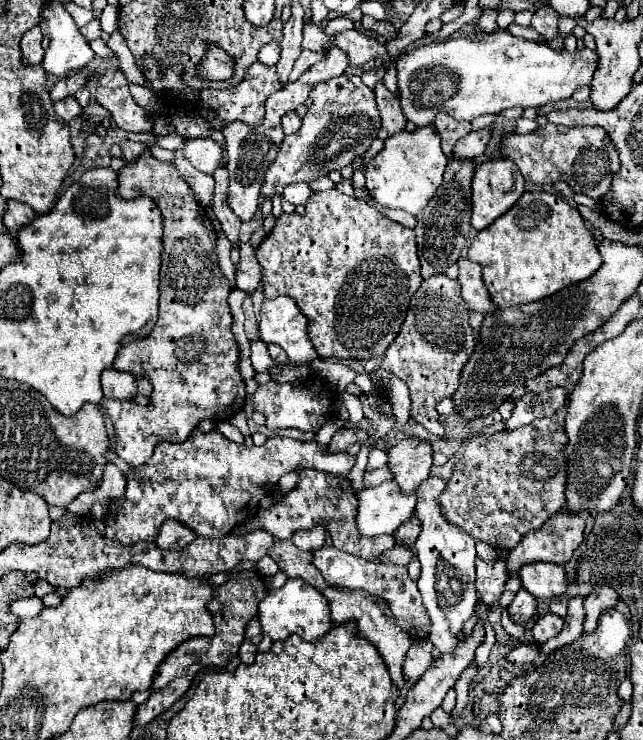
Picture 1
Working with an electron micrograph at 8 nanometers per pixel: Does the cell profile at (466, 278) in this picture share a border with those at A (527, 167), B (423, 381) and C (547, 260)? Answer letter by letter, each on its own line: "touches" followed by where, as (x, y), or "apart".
A: apart
B: touches (460, 295)
C: touches (482, 280)

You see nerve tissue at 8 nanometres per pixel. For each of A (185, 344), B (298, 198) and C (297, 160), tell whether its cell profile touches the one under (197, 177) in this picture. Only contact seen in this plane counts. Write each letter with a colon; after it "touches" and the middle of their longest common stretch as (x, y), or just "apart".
A: touches (188, 185)
B: apart
C: apart

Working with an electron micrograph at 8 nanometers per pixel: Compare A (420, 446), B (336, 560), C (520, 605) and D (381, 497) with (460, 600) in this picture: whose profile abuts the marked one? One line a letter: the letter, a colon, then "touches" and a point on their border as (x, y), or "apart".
A: touches (423, 481)
B: touches (425, 608)
C: apart
D: touches (416, 502)

